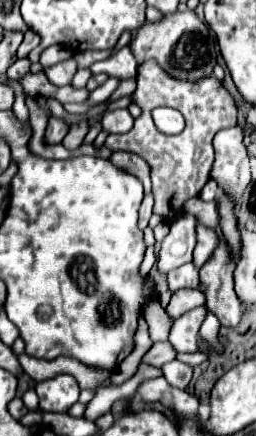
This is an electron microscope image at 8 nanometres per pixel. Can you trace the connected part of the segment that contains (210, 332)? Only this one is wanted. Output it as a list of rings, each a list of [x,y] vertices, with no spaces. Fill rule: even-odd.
[[[211,312],[207,313],[207,317],[203,321],[199,334],[202,339],[210,343],[218,353],[223,351],[223,346],[218,341],[218,331],[220,329],[220,323],[218,319]]]

